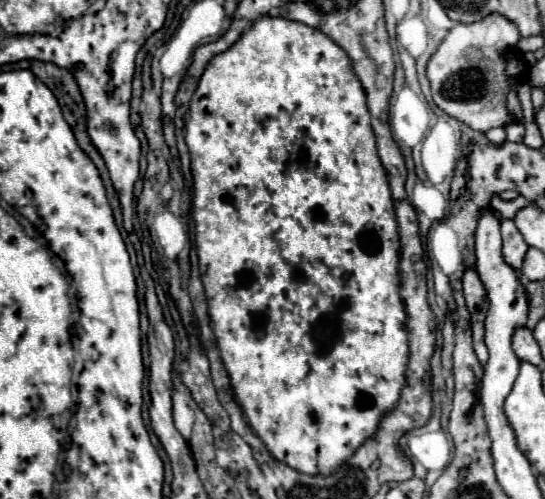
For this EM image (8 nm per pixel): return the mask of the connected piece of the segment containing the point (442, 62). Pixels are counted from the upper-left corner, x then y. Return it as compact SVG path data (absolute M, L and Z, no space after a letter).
M486 17L478 25L456 25L442 41L428 63L428 79L434 103L450 117L466 123L476 131L508 127L518 121L506 105L508 77L506 55L516 47L518 29L506 17Z

